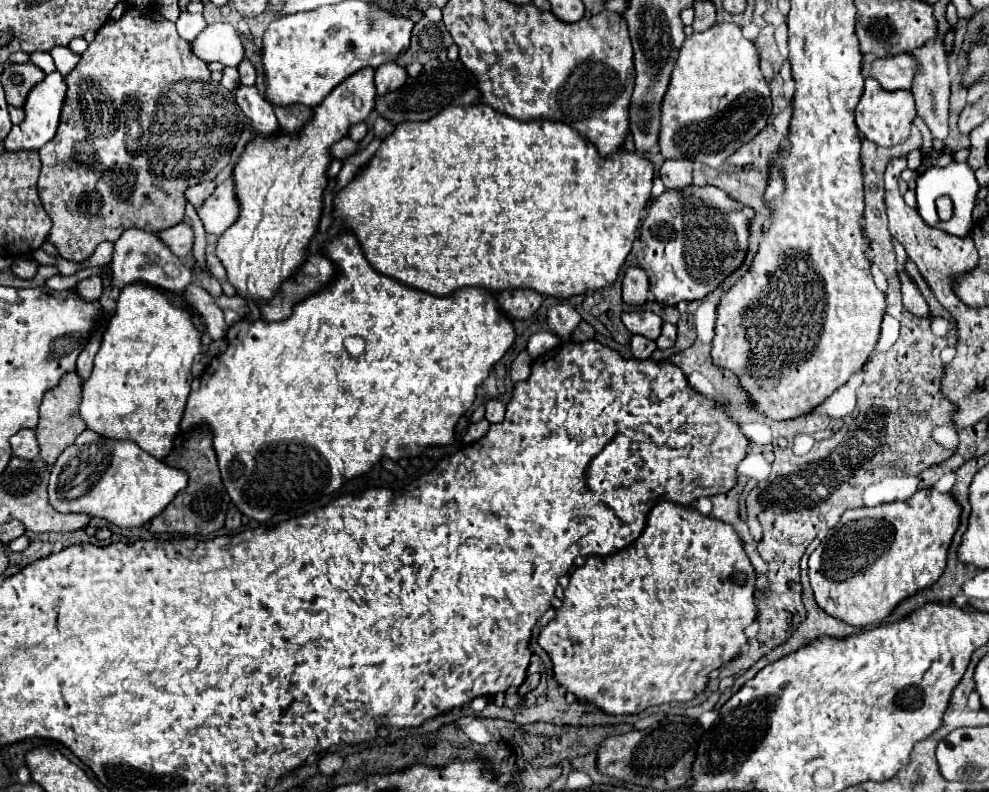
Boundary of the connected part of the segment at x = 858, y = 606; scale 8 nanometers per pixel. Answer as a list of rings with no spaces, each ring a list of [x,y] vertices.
[[[936,488],[918,490],[914,496],[902,502],[846,510],[840,522],[828,532],[828,536],[820,542],[808,560],[810,584],[818,606],[822,606],[830,616],[840,618],[852,626],[882,622],[900,600],[932,586],[942,576],[950,542],[960,526],[960,516],[962,506],[954,494],[938,492]]]

